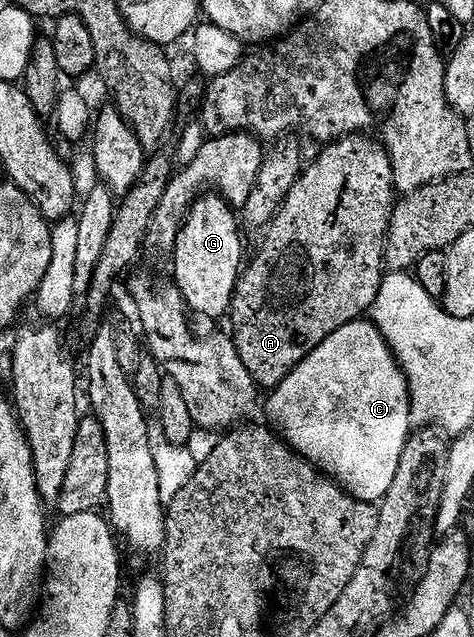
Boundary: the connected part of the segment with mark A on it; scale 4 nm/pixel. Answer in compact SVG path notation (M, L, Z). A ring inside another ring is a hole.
M349 133L347 137L325 144L321 149L324 150L317 155L316 162L313 165L311 162L294 183L290 195L284 200L284 206L280 208L280 214L274 218L271 225L267 226L266 232L263 234L263 236L265 235L264 242L261 243L256 258L252 263L250 261L243 270L240 280L236 282L236 294L232 296L231 336L236 342L236 350L242 363L246 363L246 371L250 371L257 386L264 391L271 391L283 383L286 375L290 375L290 371L294 371L294 367L298 367L298 363L302 363L302 359L306 359L306 355L310 355L310 351L314 351L326 339L330 339L330 335L334 335L334 331L346 327L352 321L361 320L371 310L374 299L382 296L382 286L386 276L384 253L387 251L392 212L398 202L394 167L391 166L388 151L375 136L363 133Z

